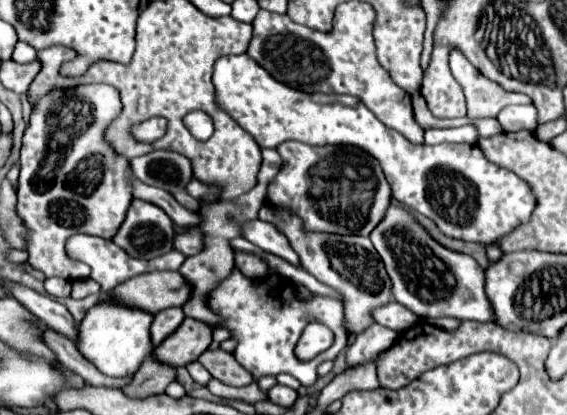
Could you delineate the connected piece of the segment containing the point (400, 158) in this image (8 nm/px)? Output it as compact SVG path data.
M247 54L221 56L215 62L213 84L217 88L217 104L255 138L261 150L277 148L287 140L311 146L353 144L363 148L381 162L393 198L433 220L445 236L491 244L519 224L525 224L537 204L531 188L513 172L491 164L479 146L411 144L399 132L381 124L359 98L299 92L277 82Z

